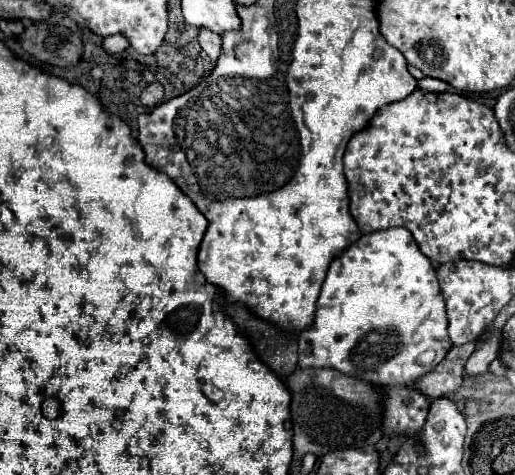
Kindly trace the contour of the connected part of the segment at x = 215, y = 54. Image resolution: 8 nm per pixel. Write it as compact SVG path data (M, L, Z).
M200 29L198 33L198 43L202 47L202 51L206 51L206 55L216 61L220 57L220 49L222 49L222 37L216 35L210 29Z

